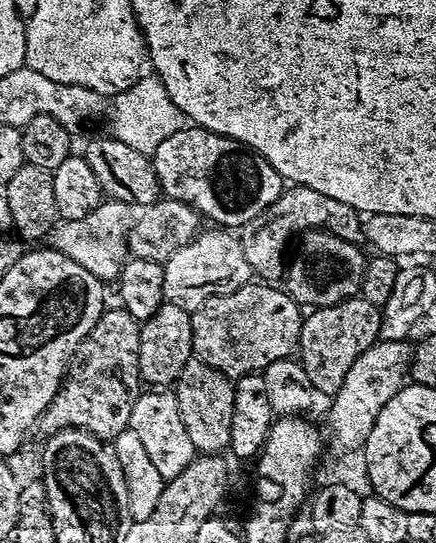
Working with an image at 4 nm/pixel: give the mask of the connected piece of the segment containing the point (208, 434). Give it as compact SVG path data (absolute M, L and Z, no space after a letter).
M191 356L180 371L176 392L180 403L180 419L184 419L188 439L192 439L195 450L202 455L218 455L229 450L234 381L216 371L216 367L208 367L208 363Z

